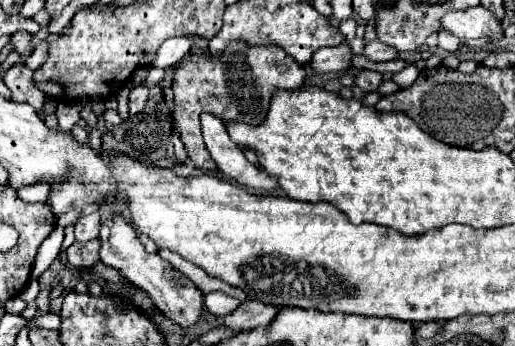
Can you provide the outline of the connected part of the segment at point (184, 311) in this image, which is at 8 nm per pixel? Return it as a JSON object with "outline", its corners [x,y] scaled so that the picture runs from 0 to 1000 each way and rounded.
{"outline":[[[233,618],[221,624],[217,659],[198,653],[194,694],[198,694],[198,717],[194,717],[198,757],[217,775],[229,775],[237,786],[237,798],[245,798],[268,832],[276,832],[295,861],[295,873],[315,902],[322,902],[326,919],[346,931],[357,954],[369,954],[373,942],[396,931],[396,919],[392,919],[392,844],[350,780],[342,780],[334,763],[315,751],[307,734],[287,734],[280,723],[280,711],[272,705],[260,659]]]}

